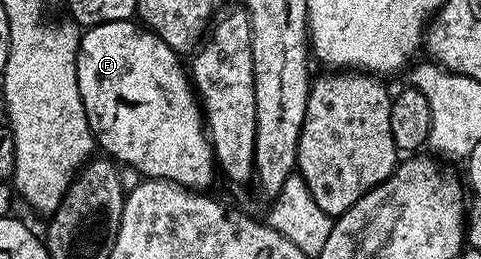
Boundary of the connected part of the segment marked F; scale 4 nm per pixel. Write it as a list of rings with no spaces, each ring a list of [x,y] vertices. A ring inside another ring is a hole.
[[[138,22],[88,27],[79,41],[77,85],[81,89],[81,101],[85,105],[91,136],[104,156],[124,168],[127,166],[140,171],[140,176],[149,179],[168,179],[188,189],[207,189],[211,178],[217,175],[215,153],[211,150],[195,88],[179,59],[177,52],[165,45],[161,37]]]

